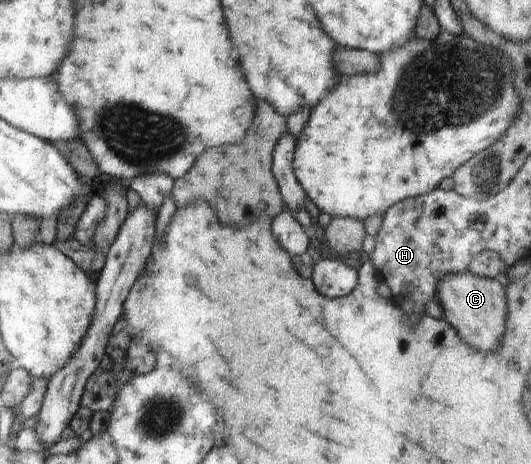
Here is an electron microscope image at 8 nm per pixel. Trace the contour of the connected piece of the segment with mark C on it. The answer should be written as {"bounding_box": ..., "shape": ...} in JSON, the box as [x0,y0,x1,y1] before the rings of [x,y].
{"bounding_box":[435,269,507,353],"shape":[[[467,269],[445,274],[438,281],[435,298],[443,308],[444,318],[455,328],[465,343],[485,353],[494,352],[494,349],[502,343],[507,315],[502,279],[479,277]]]}

